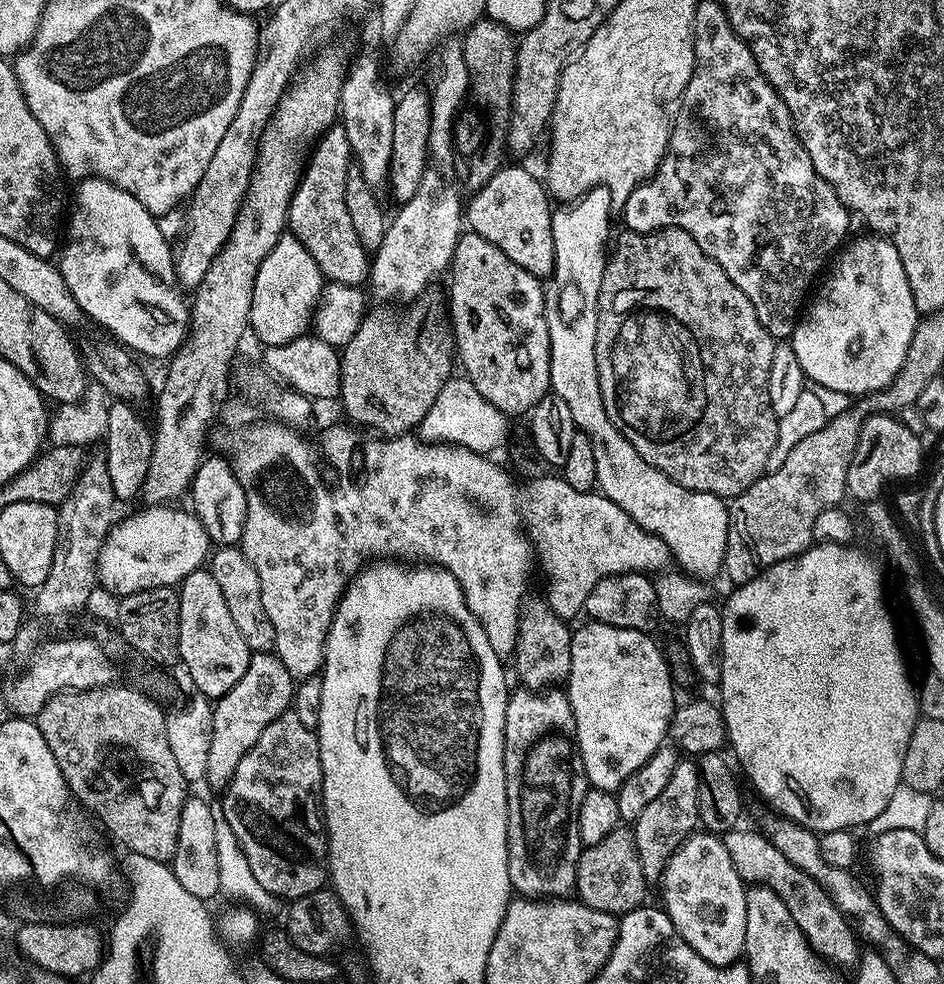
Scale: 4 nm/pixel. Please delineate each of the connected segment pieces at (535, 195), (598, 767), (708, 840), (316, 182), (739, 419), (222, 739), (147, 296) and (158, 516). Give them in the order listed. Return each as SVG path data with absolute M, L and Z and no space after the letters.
M505 166L498 169L494 178L490 178L490 182L486 182L486 186L471 193L470 199L472 201L469 204L467 201L466 204L466 224L471 231L477 232L479 236L486 238L494 246L498 246L498 250L502 250L502 254L506 254L506 258L510 258L510 262L522 266L522 270L526 270L538 278L551 276L554 266L553 209L548 208L550 193L541 181L539 184L524 168Z
M595 622L585 625L572 633L566 691L588 783L614 794L665 743L678 699L672 693L669 661L649 633Z
M696 830L682 841L666 862L658 886L664 891L662 908L667 912L670 922L674 922L674 930L698 955L706 958L706 962L724 968L728 964L737 963L744 956L748 888L738 870L734 870L734 862L730 862L730 854L719 835L707 830Z
M336 122L331 128L325 130L323 136L311 145L307 153L306 163L300 173L300 181L290 198L286 228L291 235L302 242L302 246L306 246L310 258L314 258L325 281L360 286L368 278L370 254L362 246L362 242L358 242L358 234L354 234L354 225L350 223L350 213L346 211L346 178L348 169L353 167L353 164L352 147L346 138L344 125Z
M663 228L657 232L624 230L621 233L620 241L617 244L615 241L607 257L602 274L602 290L598 294L596 365L606 414L610 422L614 422L618 430L622 430L626 442L630 442L630 446L634 446L634 450L638 450L638 454L642 454L642 458L650 462L650 466L662 470L662 474L666 474L674 482L690 490L715 496L740 496L759 476L768 471L770 450L774 450L778 438L780 422L770 406L768 389L770 362L774 362L777 341L764 329L762 322L758 322L758 314L754 314L750 298L746 298L746 294L742 294L742 290L738 290L734 282L730 282L726 270L722 270L722 266L718 266L718 262L714 262L714 258L710 258L710 254L706 254L706 250L702 250L702 246L698 246L698 242L694 242L694 238L686 234L686 230Z
M275 651L253 652L246 674L230 691L215 701L212 710L210 758L206 758L206 784L223 790L232 783L232 775L242 758L258 742L262 730L283 712L289 711L294 695L294 678L276 657Z
M85 176L76 188L76 209L68 224L69 244L63 245L58 256L58 267L74 301L89 321L97 324L111 339L120 341L137 357L175 356L190 331L190 308L185 293L176 283L176 267L172 262L173 245L162 234L157 217L126 190L114 186L109 180Z
M144 506L141 507L141 512L136 512L133 516L128 516L125 520L117 519L113 523L112 529L109 530L108 536L102 542L100 546L100 557L98 559L98 584L102 589L105 588L108 592L113 592L116 598L123 598L134 594L135 592L141 592L142 590L150 590L151 588L170 588L179 585L180 581L184 580L190 574L201 571L205 567L206 561L210 556L210 541L208 539L208 534L202 522L197 518L195 512L191 510L185 510L176 508L180 506Z

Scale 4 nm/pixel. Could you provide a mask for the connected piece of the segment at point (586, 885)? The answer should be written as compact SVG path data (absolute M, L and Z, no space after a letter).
M628 826L615 828L602 842L589 844L583 849L576 867L576 886L578 900L596 911L604 911L617 918L632 912L645 903L644 895L650 887L643 874L643 864L639 860L635 834Z

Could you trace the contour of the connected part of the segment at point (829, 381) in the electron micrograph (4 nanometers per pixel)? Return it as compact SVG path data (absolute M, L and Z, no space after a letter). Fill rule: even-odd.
M867 235L852 245L849 243L835 257L832 273L830 268L823 277L824 285L823 280L819 285L820 293L818 288L806 311L796 321L790 337L798 366L802 366L805 377L813 385L841 391L851 398L882 392L890 386L890 382L894 382L898 370L902 370L902 362L906 362L906 350L910 350L910 338L914 338L918 323L916 299L910 290L910 282L906 282L906 270L902 266L902 258L898 258L898 250L894 250L890 241L882 236Z

